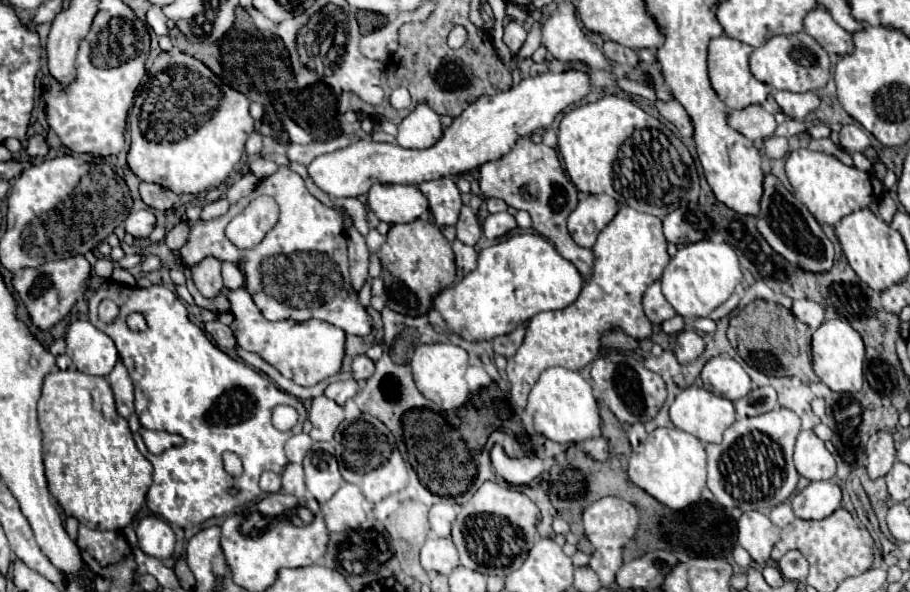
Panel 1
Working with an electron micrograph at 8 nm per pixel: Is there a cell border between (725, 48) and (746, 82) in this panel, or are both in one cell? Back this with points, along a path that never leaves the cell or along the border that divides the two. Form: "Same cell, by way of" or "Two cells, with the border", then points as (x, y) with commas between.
Same cell, by way of (740, 73)

